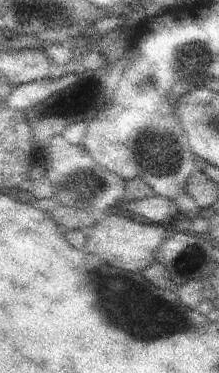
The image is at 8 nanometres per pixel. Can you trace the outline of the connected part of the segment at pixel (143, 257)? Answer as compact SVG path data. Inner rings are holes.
M110 212L106 214L106 218L102 222L96 222L92 226L92 230L88 230L86 234L86 254L96 256L100 264L108 264L114 266L116 270L124 270L124 272L132 272L132 274L142 274L152 262L158 260L160 256L160 248L164 244L166 230L158 224L142 224L136 220L126 218L126 214L122 212Z

